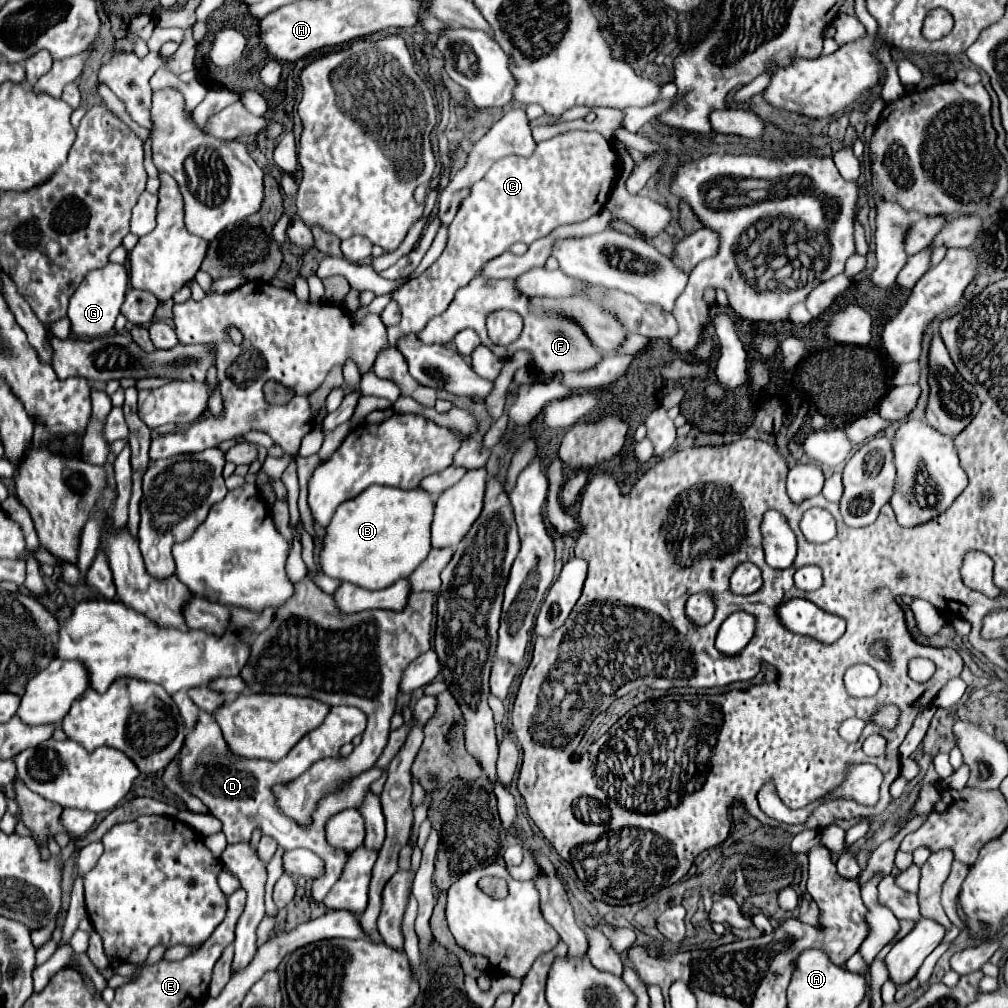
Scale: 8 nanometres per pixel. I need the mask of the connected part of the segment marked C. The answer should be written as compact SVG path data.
M568 132L562 136L554 136L546 142L540 142L536 146L536 152L528 158L522 156L508 156L494 162L494 166L488 170L488 174L476 182L470 196L462 202L454 222L450 224L450 236L444 252L438 256L438 260L426 268L420 276L408 280L402 288L398 288L392 294L392 300L400 306L402 320L400 324L388 328L388 342L390 346L396 346L396 340L408 334L418 334L426 322L438 314L442 314L448 304L454 298L454 292L460 286L466 286L480 268L506 252L512 244L524 242L532 244L534 240L550 234L554 228L562 224L574 224L582 222L602 210L602 202L608 200L610 188L618 174L618 156L614 148L608 148L608 140L600 132Z

